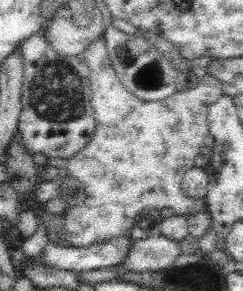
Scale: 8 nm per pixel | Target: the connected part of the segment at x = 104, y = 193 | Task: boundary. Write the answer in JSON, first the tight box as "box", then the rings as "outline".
{"box":[64,38,224,248],"outline":[[[104,38],[93,42],[80,58],[89,68],[90,88],[92,89],[92,107],[95,118],[95,132],[83,150],[67,159],[68,175],[83,183],[86,200],[71,206],[64,216],[67,242],[75,248],[93,247],[107,243],[111,239],[131,238],[131,231],[138,215],[143,210],[160,210],[171,207],[177,215],[203,212],[206,205],[204,198],[193,199],[181,191],[184,174],[195,168],[195,160],[204,139],[210,135],[208,112],[213,103],[224,95],[220,79],[207,74],[191,87],[177,90],[174,95],[154,103],[147,103],[137,98],[119,81],[111,66]]]}

